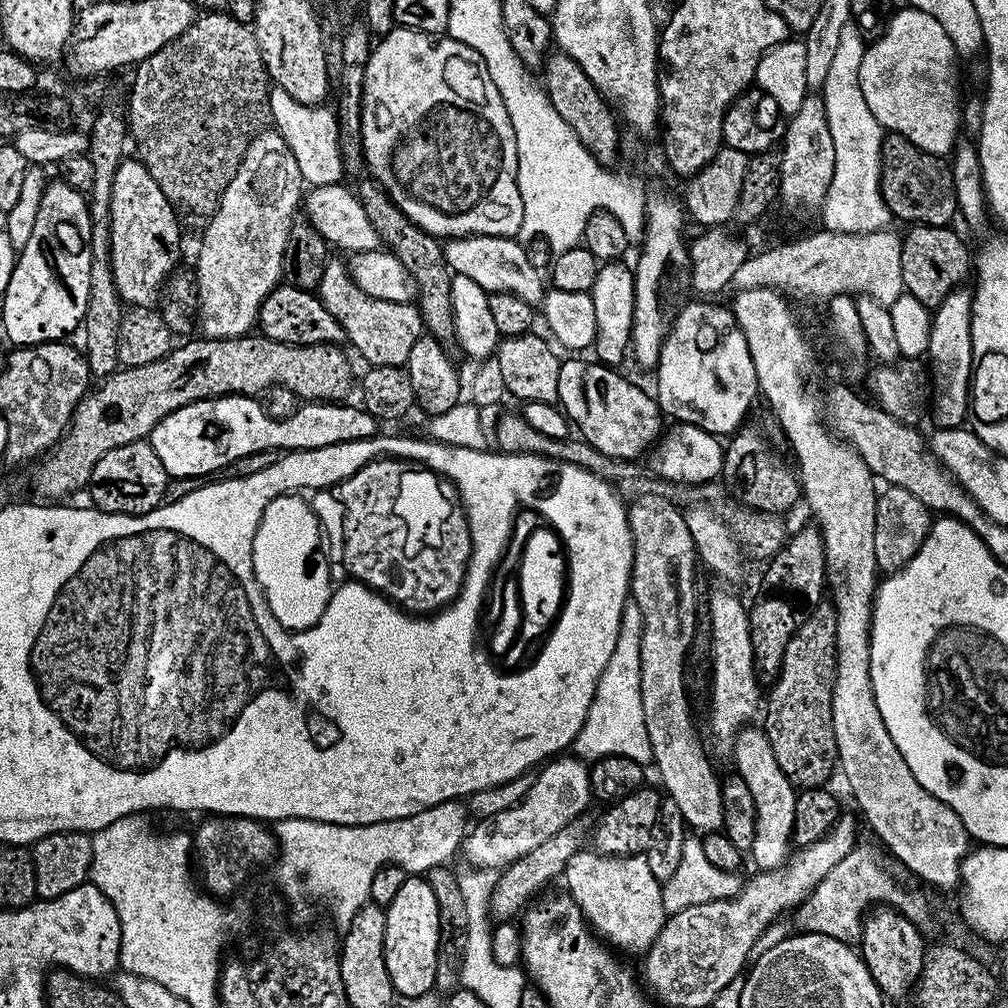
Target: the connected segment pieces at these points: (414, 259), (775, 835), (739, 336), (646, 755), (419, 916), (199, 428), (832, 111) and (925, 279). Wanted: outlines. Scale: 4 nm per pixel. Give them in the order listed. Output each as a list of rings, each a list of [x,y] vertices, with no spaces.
[[[368,176],[363,179],[359,186],[356,186],[360,204],[366,210],[370,224],[379,234],[381,243],[395,254],[414,278],[418,293],[418,307],[425,329],[442,342],[453,339],[455,332],[450,302],[452,272],[448,263],[445,262],[441,241],[410,222],[376,180]]]
[[[746,726],[737,733],[732,743],[734,750],[735,773],[746,782],[753,795],[755,808],[755,836],[750,858],[759,871],[772,871],[780,868],[788,859],[792,848],[791,838],[794,824],[794,810],[798,795],[789,779],[782,774],[781,767],[775,761],[769,739],[763,729]]]
[[[696,298],[693,304],[691,304],[691,302],[685,303],[683,307],[677,311],[672,321],[672,328],[668,331],[668,336],[664,339],[664,344],[660,348],[660,363],[657,364],[654,369],[654,375],[656,375],[656,392],[654,391],[654,399],[656,403],[659,404],[661,413],[663,413],[665,417],[673,416],[671,418],[673,421],[698,426],[714,437],[728,438],[745,423],[744,415],[747,414],[748,407],[752,404],[752,399],[757,399],[758,385],[756,383],[756,375],[754,374],[754,362],[750,362],[750,346],[746,346],[746,338],[734,318],[731,307],[724,305],[723,308],[720,304],[707,304],[707,302],[709,302],[707,299]]]
[[[629,602],[622,610],[622,622],[618,630],[618,642],[606,670],[596,687],[586,722],[571,744],[571,751],[585,762],[600,760],[604,756],[625,756],[634,762],[647,765],[652,759],[650,738],[646,734],[646,718],[642,710],[640,689],[640,647],[642,646],[642,610]]]
[[[409,875],[394,902],[386,905],[386,970],[397,997],[422,995],[435,989],[434,962],[439,933],[438,902],[434,902],[427,879]]]
[[[217,396],[215,400],[199,400],[193,404],[174,410],[162,422],[158,422],[152,431],[150,443],[161,459],[169,477],[181,476],[211,477],[219,468],[234,462],[234,458],[242,458],[246,454],[254,454],[258,450],[295,450],[297,448],[321,448],[334,446],[338,442],[351,440],[368,440],[377,435],[378,421],[363,407],[349,402],[304,402],[290,418],[275,420],[262,410],[259,399],[250,396]]]
[[[848,23],[842,30],[842,39],[838,41],[838,51],[830,65],[830,74],[822,89],[826,118],[830,122],[830,138],[834,138],[834,178],[828,187],[828,197],[822,205],[824,212],[823,227],[829,232],[878,232],[889,227],[890,213],[880,193],[880,147],[886,132],[866,106],[862,90],[859,89],[859,66],[862,64],[866,41],[855,24]]]
[[[917,224],[907,229],[908,233],[902,236],[902,282],[904,292],[913,295],[914,298],[924,304],[929,310],[935,310],[937,306],[954,291],[965,283],[964,279],[969,279],[973,271],[973,255],[969,252],[964,240],[958,233],[952,232],[951,227],[939,228],[938,226],[926,226]]]

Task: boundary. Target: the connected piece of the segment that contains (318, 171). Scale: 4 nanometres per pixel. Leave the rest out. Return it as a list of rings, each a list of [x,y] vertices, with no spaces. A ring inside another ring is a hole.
[[[271,87],[268,96],[269,117],[298,162],[298,170],[305,183],[311,187],[339,183],[345,177],[341,160],[336,113],[325,105],[311,105],[295,102],[286,90]],[[328,108],[328,109],[327,109]]]

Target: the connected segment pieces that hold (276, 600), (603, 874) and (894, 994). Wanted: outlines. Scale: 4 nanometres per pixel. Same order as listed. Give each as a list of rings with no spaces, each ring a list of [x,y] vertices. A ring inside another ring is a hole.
[[[284,493],[266,506],[255,532],[252,561],[271,613],[288,631],[312,628],[321,620],[331,600],[332,568],[323,546],[320,520],[306,498],[297,493]]]
[[[595,850],[579,851],[570,858],[562,880],[568,883],[567,895],[580,907],[592,931],[613,949],[644,954],[652,947],[662,930],[666,913],[662,884],[650,871],[647,855],[606,856]]]
[[[891,906],[873,907],[864,917],[862,934],[858,941],[858,951],[863,956],[874,982],[884,995],[885,1001],[904,1000],[907,996],[909,999],[910,993],[915,989],[916,981],[919,980],[922,974],[926,944],[924,945],[923,934],[916,928],[919,928],[917,921],[909,920],[903,912]]]

